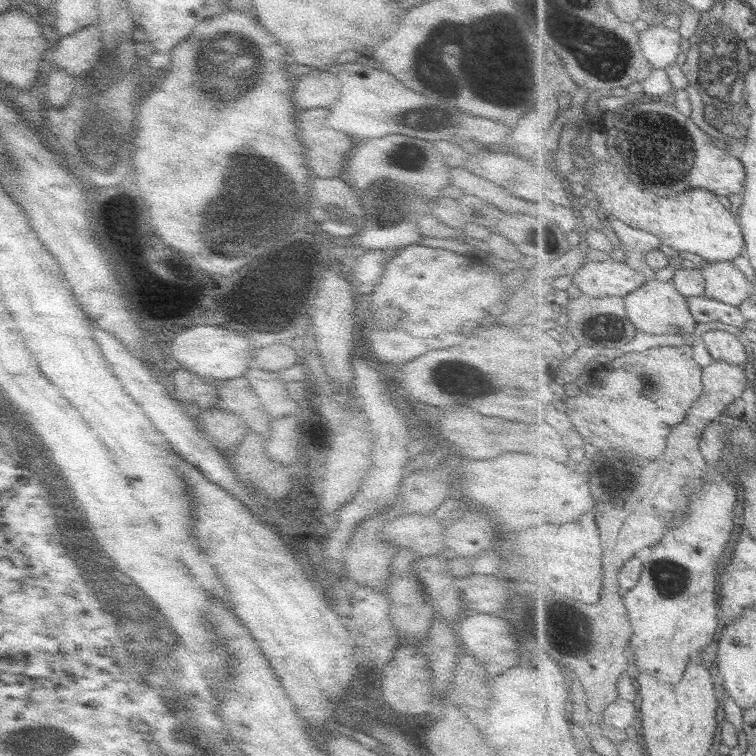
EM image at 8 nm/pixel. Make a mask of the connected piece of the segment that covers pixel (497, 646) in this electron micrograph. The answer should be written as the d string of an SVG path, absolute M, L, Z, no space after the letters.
M476 614L476 616L468 616L461 624L462 626L457 626L457 632L461 644L466 644L463 648L472 652L484 664L490 678L502 674L518 664L518 656L520 656L518 640L512 634L512 626L506 618L498 618L498 616L490 616L490 614Z

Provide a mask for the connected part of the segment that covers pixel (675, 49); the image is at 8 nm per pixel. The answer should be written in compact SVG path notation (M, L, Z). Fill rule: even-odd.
M654 24L641 32L641 46L648 61L656 69L666 69L681 61L683 34L664 24Z

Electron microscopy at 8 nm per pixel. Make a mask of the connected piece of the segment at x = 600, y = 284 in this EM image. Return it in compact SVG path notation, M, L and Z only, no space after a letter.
M624 258L590 261L576 273L574 278L582 292L604 298L604 296L628 296L641 288L646 275L634 269Z

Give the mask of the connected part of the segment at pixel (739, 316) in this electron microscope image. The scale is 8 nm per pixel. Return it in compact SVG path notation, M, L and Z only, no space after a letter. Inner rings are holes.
M696 296L689 300L691 309L697 321L702 324L710 322L723 322L746 330L754 324L742 314L742 309L707 296Z

